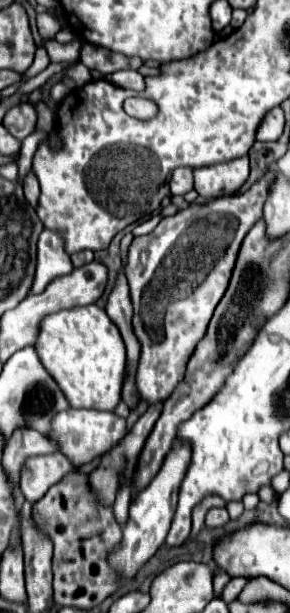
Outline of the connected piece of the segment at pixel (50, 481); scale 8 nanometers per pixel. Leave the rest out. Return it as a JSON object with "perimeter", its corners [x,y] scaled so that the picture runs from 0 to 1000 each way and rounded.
{"perimeter":[[[203,737],[93,747],[79,754],[79,760],[72,760],[66,796],[72,796],[72,803],[79,803],[86,812],[100,812],[107,819],[128,819],[231,770],[310,772],[338,762],[345,752],[348,746],[334,746],[307,757],[293,757],[272,763],[252,763],[245,754],[217,741],[203,741]]]}

